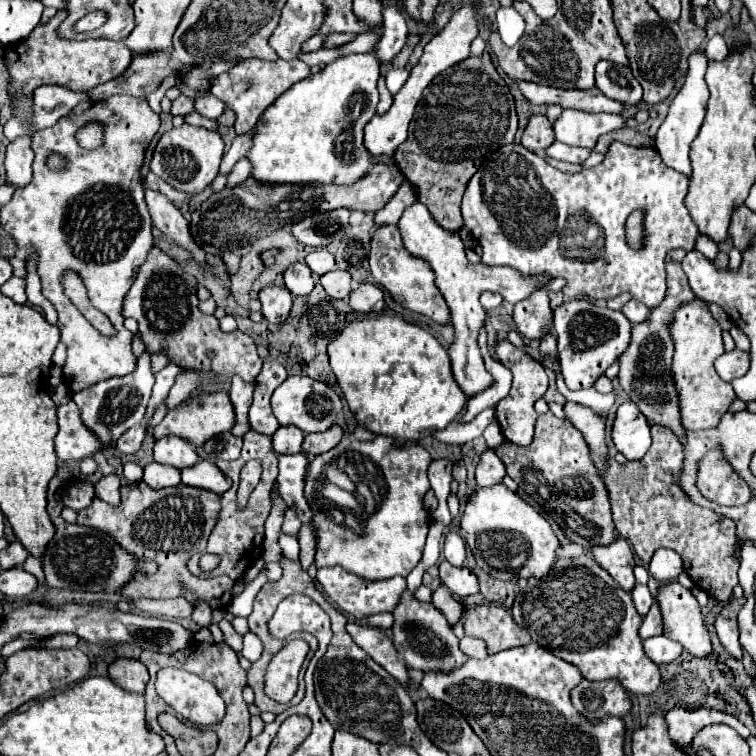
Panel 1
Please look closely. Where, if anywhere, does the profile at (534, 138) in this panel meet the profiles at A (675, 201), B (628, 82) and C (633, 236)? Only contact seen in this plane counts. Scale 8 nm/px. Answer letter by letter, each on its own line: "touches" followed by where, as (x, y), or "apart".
A: touches (531, 150)
B: apart
C: apart

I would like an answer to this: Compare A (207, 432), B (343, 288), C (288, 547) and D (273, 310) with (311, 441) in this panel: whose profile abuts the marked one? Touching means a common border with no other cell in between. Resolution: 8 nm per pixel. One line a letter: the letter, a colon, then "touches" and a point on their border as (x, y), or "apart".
A: apart
B: apart
C: apart
D: apart

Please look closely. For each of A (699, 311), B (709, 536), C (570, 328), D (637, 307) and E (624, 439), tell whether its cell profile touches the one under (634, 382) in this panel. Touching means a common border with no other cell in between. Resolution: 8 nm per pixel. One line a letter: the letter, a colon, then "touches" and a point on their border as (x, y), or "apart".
A: touches (672, 362)
B: touches (668, 428)
C: touches (628, 343)
D: touches (642, 321)
E: touches (641, 412)

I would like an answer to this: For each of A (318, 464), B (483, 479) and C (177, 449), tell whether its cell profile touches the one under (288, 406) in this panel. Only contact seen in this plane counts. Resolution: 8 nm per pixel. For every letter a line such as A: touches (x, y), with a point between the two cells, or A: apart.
A: apart
B: apart
C: apart

